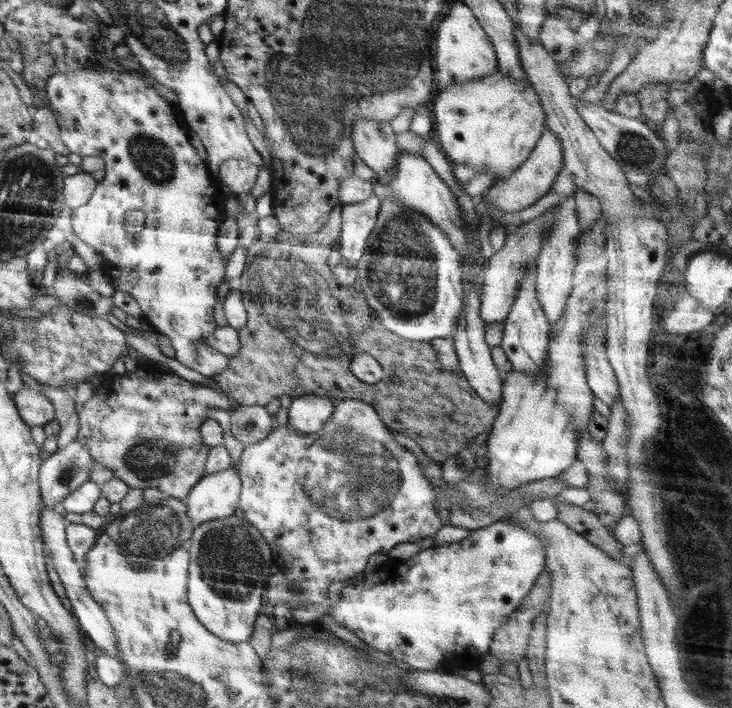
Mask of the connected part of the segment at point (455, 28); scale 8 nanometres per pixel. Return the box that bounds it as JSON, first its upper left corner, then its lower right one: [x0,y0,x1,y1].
[434,1,498,92]

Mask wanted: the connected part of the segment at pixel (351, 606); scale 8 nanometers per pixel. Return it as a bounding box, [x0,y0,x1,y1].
[324,519,545,671]

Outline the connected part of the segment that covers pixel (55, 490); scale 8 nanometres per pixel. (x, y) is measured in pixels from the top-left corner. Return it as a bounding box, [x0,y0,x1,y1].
[38,439,102,509]

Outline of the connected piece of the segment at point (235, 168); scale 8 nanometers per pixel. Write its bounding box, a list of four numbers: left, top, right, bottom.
[217,159,259,197]

